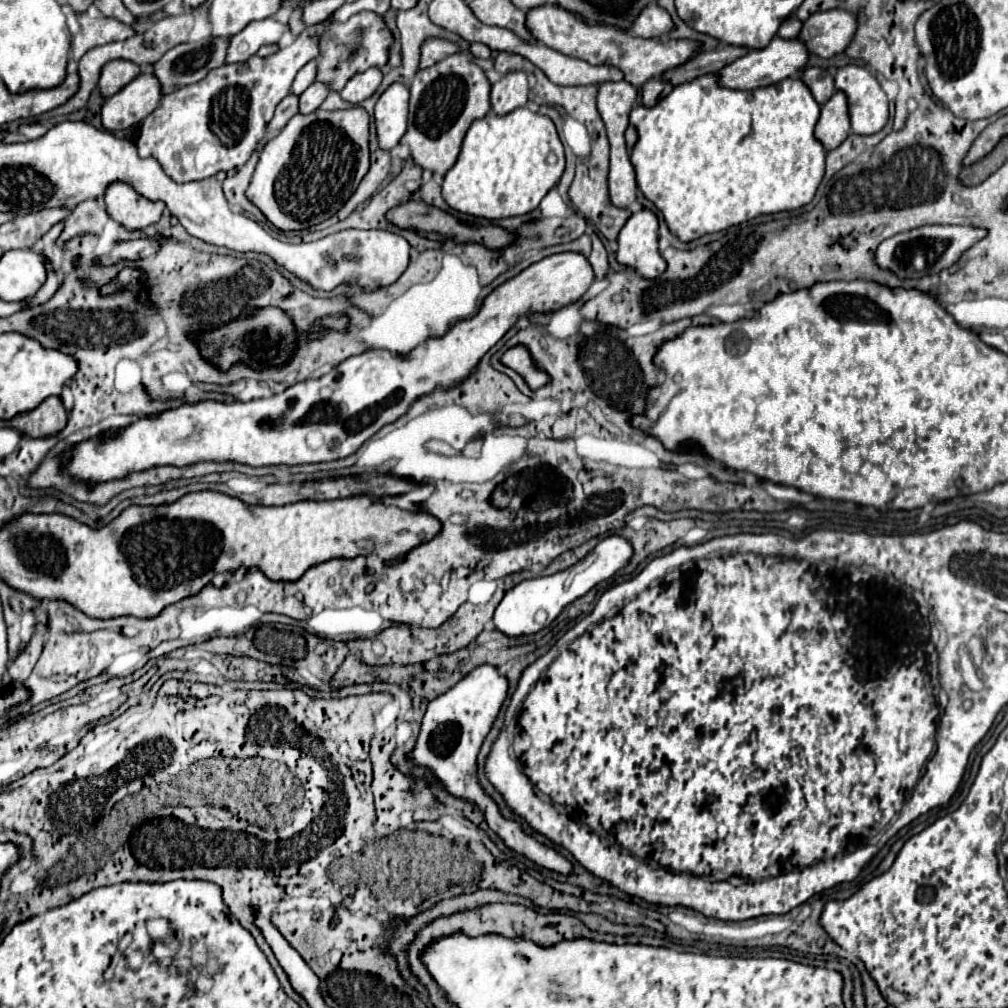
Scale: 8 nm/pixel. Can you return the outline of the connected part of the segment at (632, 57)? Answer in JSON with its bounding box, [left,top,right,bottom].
[528,4,698,86]

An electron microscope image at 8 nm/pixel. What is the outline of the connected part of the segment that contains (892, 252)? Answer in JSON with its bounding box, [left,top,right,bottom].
[874,224,988,278]

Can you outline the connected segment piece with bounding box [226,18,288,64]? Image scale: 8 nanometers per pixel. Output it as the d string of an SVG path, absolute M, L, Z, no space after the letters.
M274 18L250 22L242 32L228 38L226 64L248 60L250 56L254 56L258 52L260 46L276 44L286 30L288 30L288 26L276 22Z

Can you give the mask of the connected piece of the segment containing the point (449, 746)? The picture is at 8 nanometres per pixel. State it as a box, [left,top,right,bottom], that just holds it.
[406,664,572,874]

